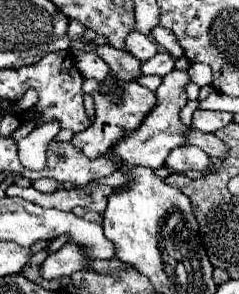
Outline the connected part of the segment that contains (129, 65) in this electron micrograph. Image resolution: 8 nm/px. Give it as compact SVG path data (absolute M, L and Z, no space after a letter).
M96 46L96 54L110 66L112 74L120 80L130 80L132 76L140 78L140 60L128 52L116 50L112 46Z

